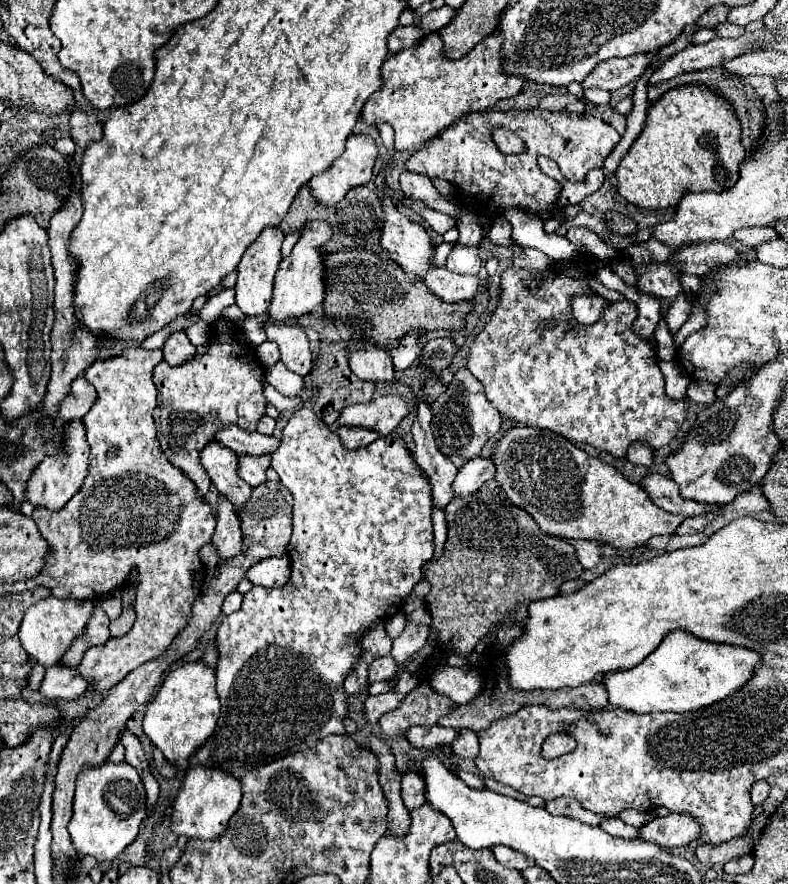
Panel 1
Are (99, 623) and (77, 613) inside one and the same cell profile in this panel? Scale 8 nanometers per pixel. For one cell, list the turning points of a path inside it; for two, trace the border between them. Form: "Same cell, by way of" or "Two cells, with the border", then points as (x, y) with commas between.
Two cells, with the border (60, 662), (63, 655), (70, 648), (71, 643), (75, 640), (75, 637), (78, 637), (83, 632), (96, 605)

